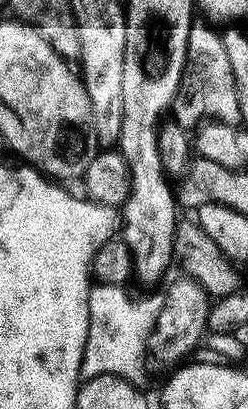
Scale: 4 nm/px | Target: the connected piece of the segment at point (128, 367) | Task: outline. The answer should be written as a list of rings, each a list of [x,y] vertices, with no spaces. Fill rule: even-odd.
[[[95,284],[90,290],[88,339],[82,356],[82,377],[120,377],[137,382],[142,364],[148,361],[148,342],[160,315],[162,297],[133,297],[121,285]]]

